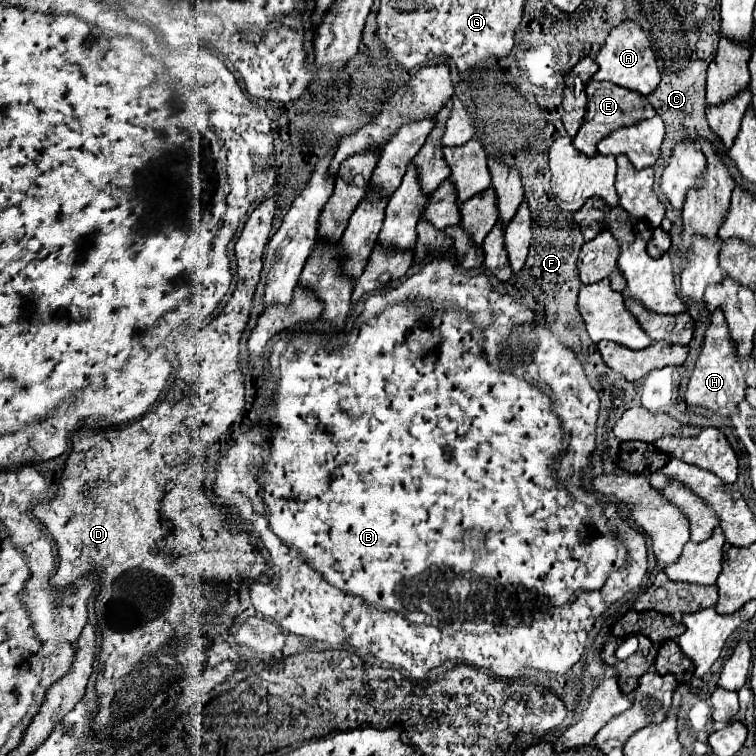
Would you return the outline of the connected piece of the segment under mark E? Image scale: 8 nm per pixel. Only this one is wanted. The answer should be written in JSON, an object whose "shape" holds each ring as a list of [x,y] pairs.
{"shape":[[[590,81],[586,85],[586,95],[588,95],[588,111],[586,111],[584,123],[578,129],[578,135],[572,139],[572,143],[578,151],[582,151],[584,155],[590,155],[590,157],[596,153],[598,141],[604,139],[606,135],[610,135],[612,131],[616,131],[620,127],[636,125],[638,121],[644,121],[644,119],[650,119],[656,115],[656,111],[650,107],[646,97],[642,97],[636,91],[624,89],[620,85],[608,83],[608,81]]]}

